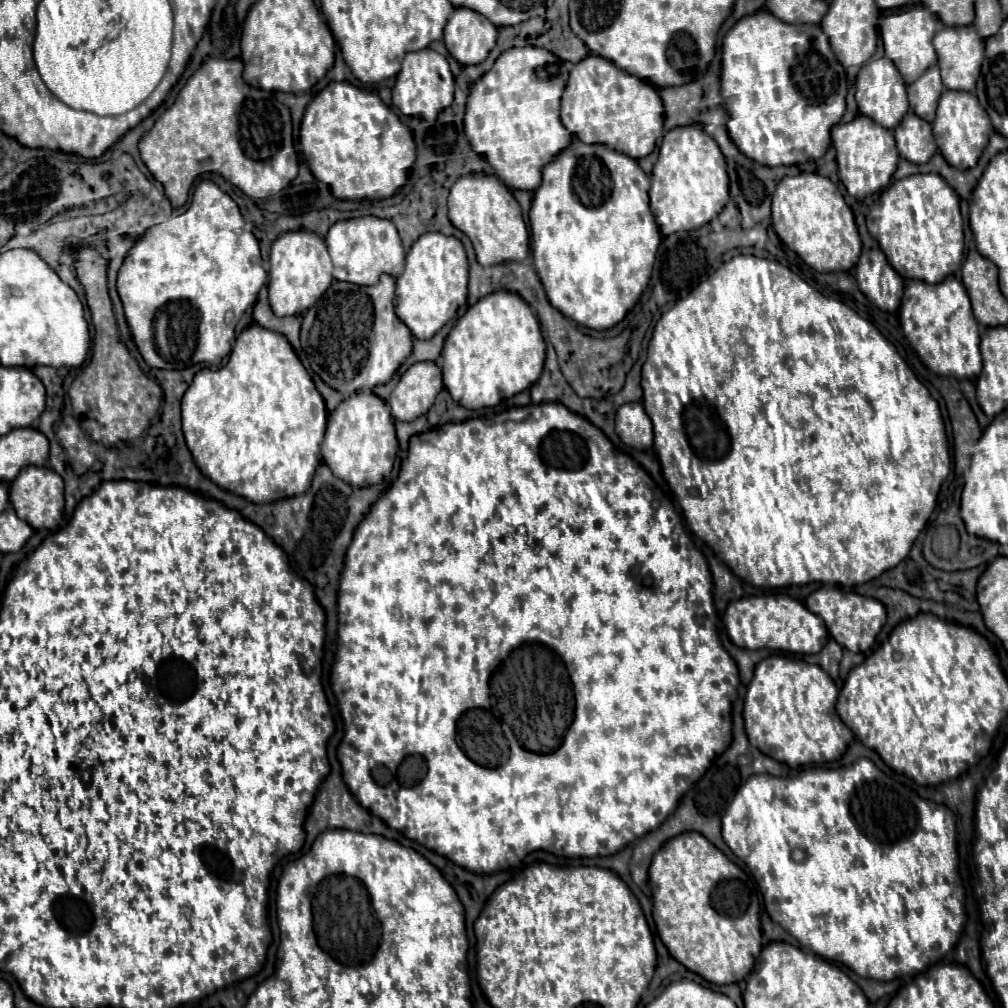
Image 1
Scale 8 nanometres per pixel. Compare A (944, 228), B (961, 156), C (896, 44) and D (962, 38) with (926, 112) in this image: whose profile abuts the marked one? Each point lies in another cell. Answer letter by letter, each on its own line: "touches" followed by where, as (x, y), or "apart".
A: apart
B: touches (937, 105)
C: touches (922, 74)
D: touches (941, 77)

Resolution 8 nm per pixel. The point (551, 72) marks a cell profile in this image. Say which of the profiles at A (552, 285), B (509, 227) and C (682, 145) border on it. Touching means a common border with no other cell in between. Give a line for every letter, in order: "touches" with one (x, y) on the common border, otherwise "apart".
A: touches (550, 162)
B: touches (501, 180)
C: apart

